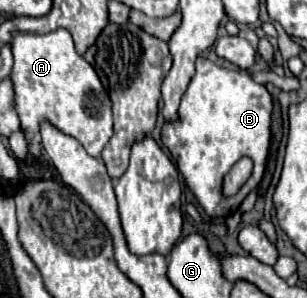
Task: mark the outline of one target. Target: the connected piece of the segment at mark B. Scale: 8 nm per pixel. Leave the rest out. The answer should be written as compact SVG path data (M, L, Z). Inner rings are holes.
M206 57L196 59L196 73L182 97L178 119L166 121L162 127L162 143L176 161L186 185L194 191L200 207L210 217L224 217L228 211L238 209L244 197L258 187L270 147L270 117L272 97L248 71L224 69ZM242 157L254 161L252 177L234 197L224 199L222 177Z

